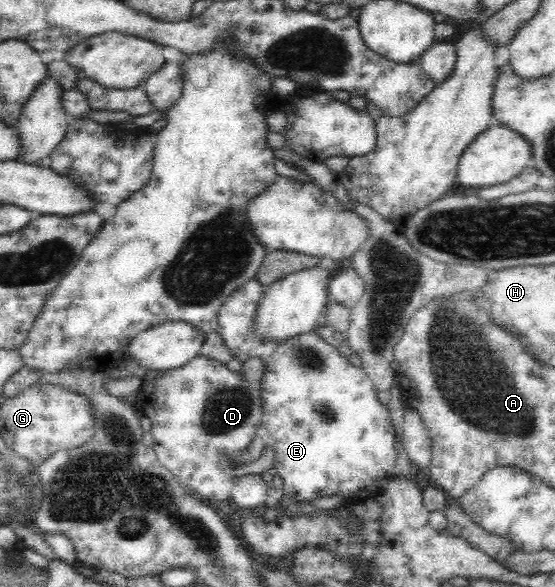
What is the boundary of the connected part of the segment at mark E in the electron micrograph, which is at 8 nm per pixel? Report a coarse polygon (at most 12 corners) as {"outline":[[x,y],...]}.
{"outline":[[265,286],[216,331],[265,366],[262,424],[286,497],[376,498],[397,458],[389,406],[317,334],[260,339]]}

